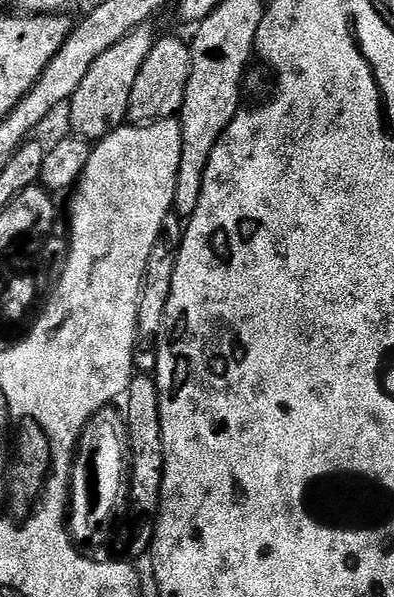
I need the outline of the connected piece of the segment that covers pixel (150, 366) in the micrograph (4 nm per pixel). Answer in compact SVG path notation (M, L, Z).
M172 212L163 221L159 239L155 241L153 252L149 256L149 264L143 277L143 291L139 297L137 324L139 336L135 340L135 368L138 373L154 375L157 368L157 339L163 333L163 322L167 319L169 292L173 288L173 272L177 268L177 251L183 243L185 222L180 215Z

